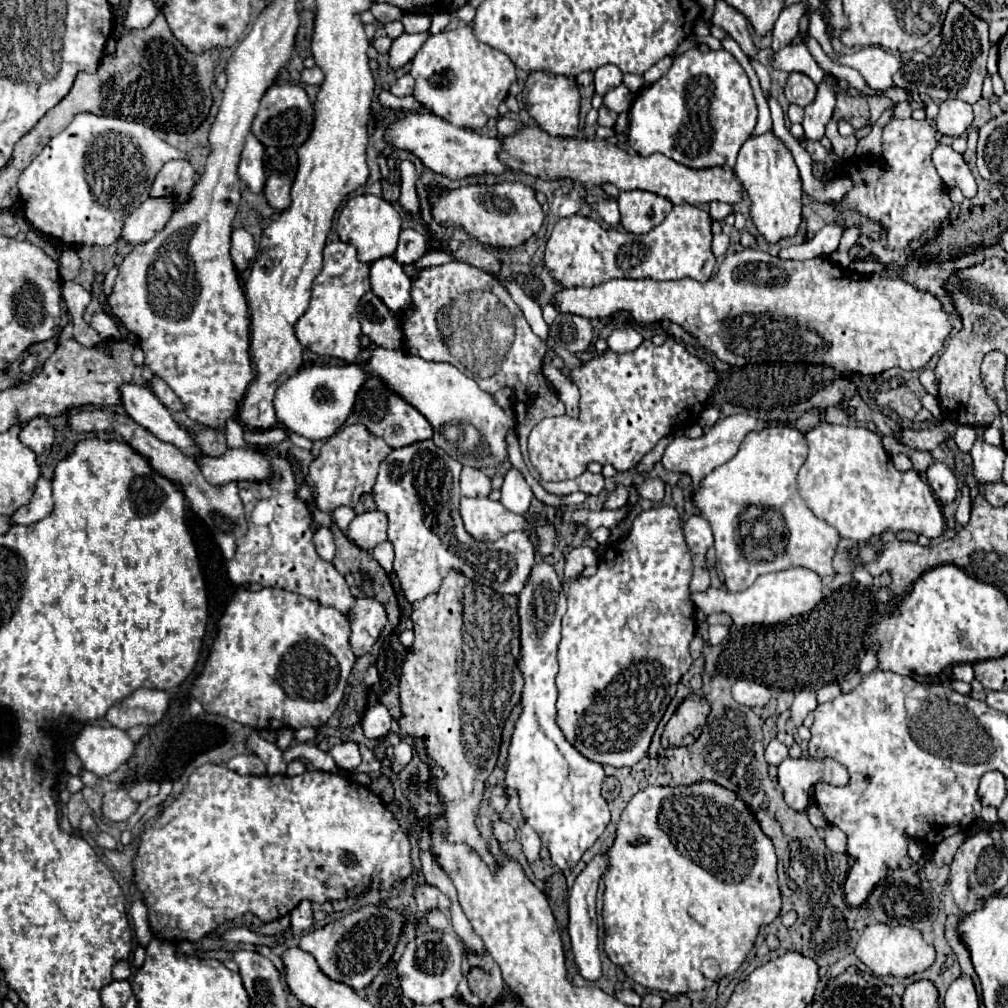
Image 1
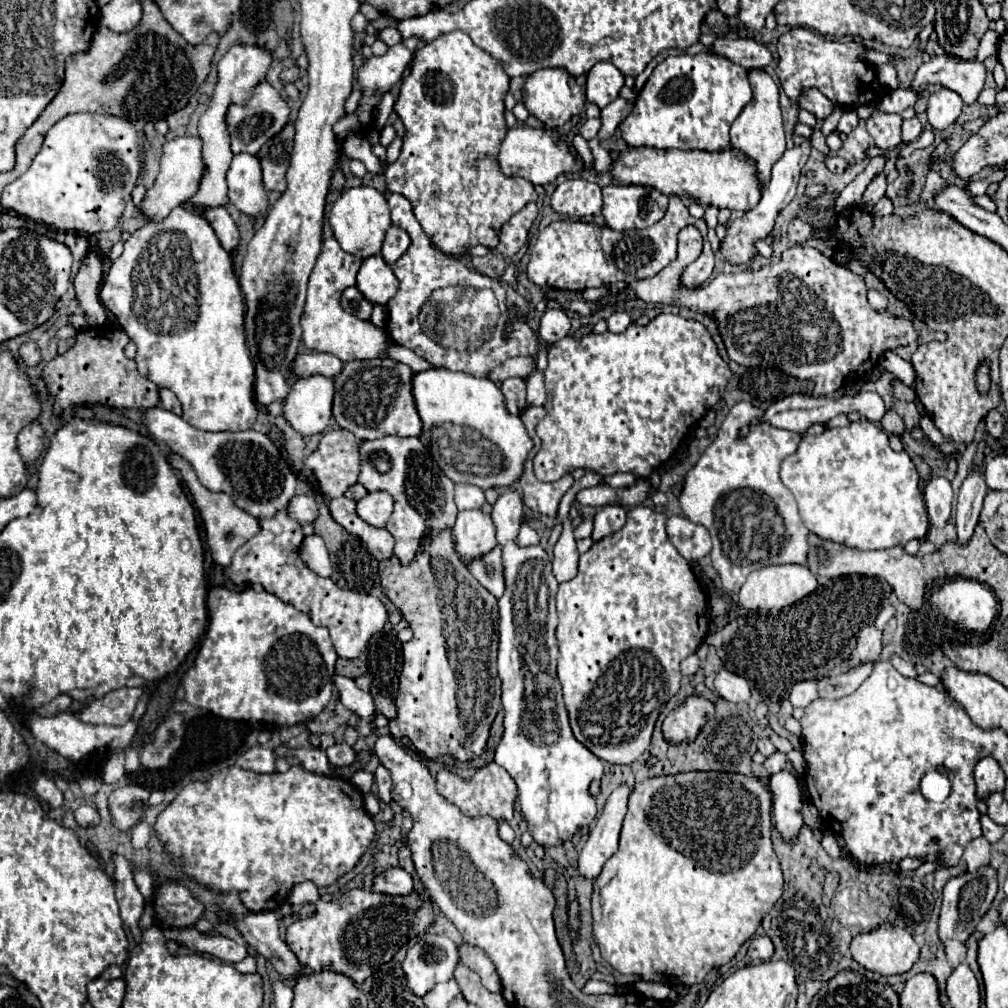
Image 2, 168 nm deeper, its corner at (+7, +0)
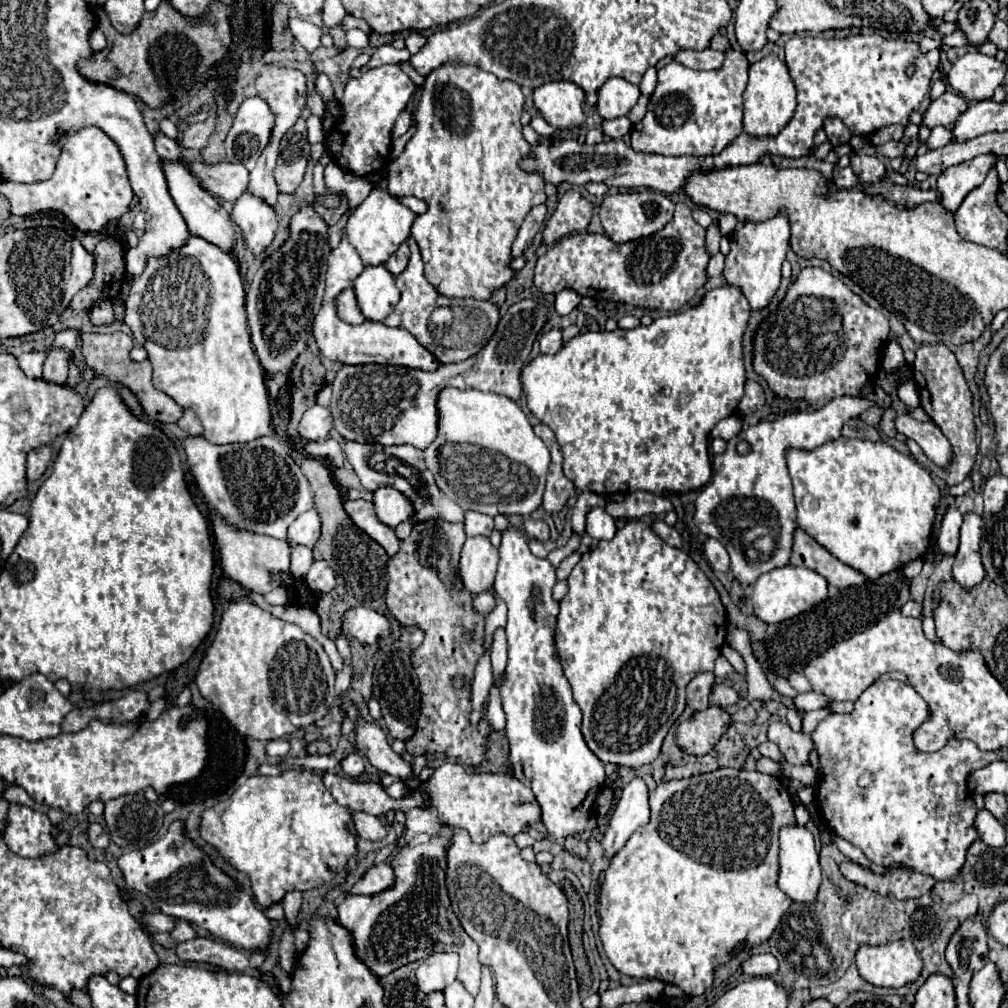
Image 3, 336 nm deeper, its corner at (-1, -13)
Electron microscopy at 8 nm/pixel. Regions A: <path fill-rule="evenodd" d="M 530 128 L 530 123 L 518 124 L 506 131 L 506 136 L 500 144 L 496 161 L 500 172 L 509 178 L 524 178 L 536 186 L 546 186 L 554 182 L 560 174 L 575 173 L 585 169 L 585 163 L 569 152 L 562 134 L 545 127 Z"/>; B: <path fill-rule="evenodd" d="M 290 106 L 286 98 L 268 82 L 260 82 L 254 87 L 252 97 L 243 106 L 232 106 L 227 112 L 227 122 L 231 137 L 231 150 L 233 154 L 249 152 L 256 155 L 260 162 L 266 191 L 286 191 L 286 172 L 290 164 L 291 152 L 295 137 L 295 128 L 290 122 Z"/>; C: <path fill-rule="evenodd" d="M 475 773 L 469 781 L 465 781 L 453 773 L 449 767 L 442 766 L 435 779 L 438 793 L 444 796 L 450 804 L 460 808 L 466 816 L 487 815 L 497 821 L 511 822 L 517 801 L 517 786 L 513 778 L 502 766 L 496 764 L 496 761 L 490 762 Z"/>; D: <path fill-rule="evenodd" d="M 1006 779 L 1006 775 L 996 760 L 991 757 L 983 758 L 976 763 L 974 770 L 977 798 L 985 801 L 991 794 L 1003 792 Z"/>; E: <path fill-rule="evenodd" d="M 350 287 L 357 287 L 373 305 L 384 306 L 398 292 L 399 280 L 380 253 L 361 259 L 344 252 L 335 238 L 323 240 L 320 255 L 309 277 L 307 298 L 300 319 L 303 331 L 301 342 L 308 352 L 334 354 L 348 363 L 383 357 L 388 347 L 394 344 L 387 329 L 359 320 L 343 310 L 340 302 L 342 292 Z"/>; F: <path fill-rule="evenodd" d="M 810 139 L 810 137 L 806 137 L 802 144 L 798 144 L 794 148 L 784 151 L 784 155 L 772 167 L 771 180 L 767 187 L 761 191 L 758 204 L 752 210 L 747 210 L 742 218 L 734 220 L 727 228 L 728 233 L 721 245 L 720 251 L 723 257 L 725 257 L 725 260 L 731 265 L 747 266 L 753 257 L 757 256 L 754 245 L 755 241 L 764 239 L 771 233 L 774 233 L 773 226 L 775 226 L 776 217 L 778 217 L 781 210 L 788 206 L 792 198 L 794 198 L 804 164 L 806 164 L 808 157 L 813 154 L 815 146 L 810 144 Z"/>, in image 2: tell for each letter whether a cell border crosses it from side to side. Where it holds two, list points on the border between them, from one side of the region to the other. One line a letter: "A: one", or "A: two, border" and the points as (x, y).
A: one
B: two, border (290, 123), (276, 135), (269, 138), (256, 154)
C: one
D: one
E: two, border (363, 259), (357, 270), (355, 286)
F: one

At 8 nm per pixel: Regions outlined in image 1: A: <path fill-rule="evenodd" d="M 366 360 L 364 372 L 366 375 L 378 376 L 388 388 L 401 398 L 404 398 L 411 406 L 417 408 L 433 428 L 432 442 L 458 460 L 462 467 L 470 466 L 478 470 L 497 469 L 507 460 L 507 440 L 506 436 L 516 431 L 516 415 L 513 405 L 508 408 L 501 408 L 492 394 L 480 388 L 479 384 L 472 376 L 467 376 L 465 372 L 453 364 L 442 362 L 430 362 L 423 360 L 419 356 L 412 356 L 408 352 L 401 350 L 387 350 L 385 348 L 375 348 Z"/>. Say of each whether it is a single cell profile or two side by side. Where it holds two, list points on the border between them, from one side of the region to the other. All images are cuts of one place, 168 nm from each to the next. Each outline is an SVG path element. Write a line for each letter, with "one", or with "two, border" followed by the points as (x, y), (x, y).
A: one

